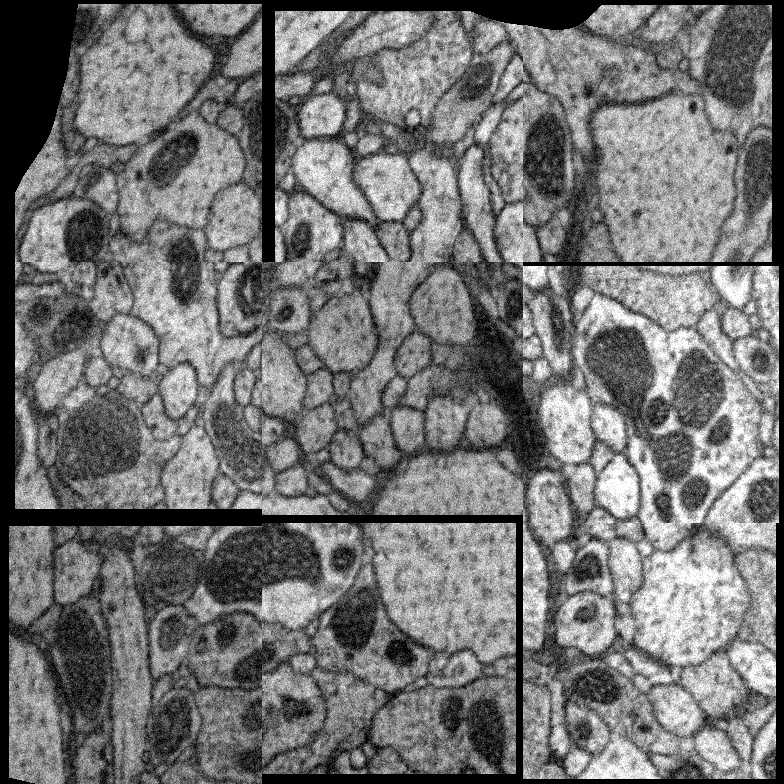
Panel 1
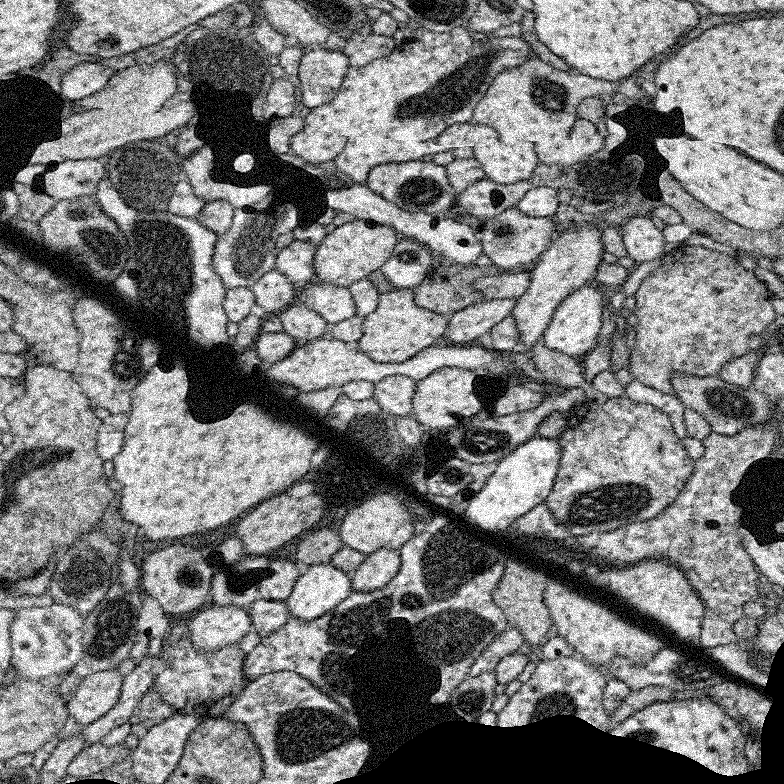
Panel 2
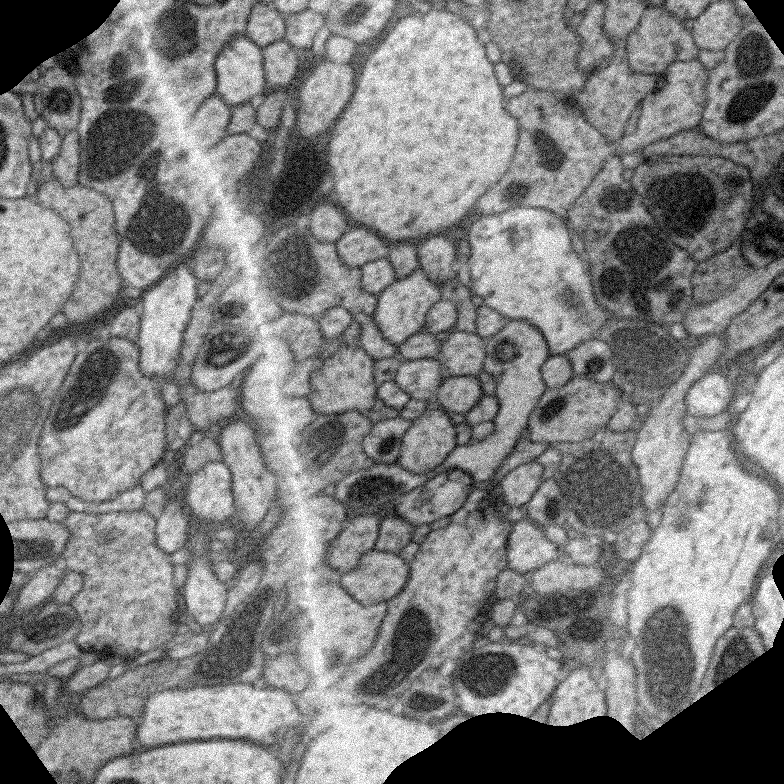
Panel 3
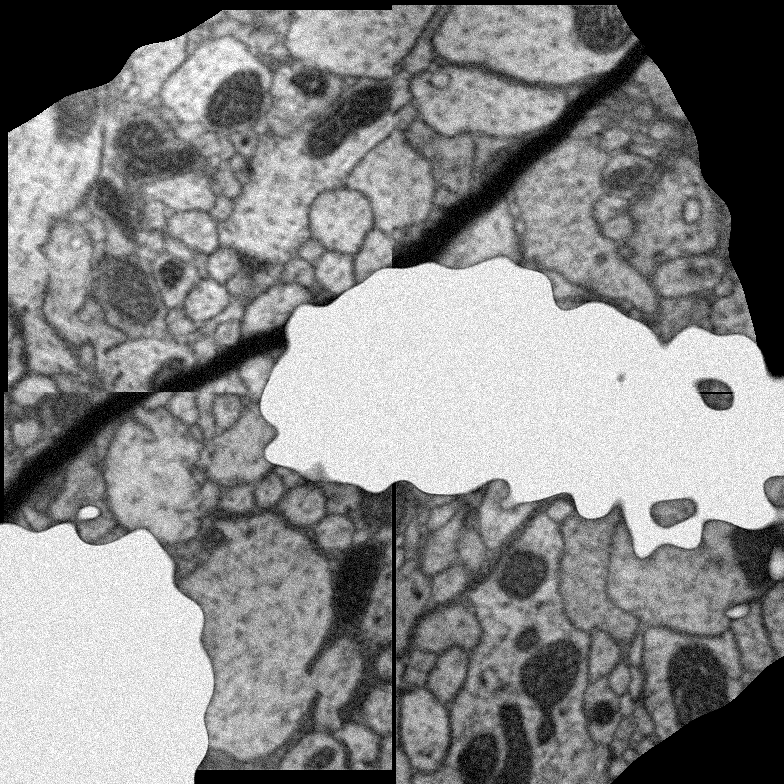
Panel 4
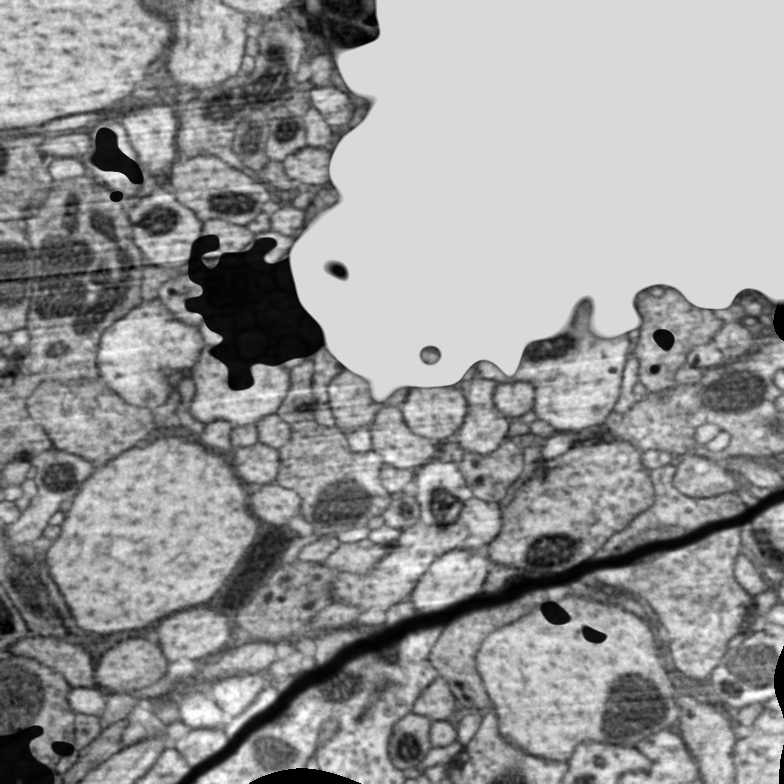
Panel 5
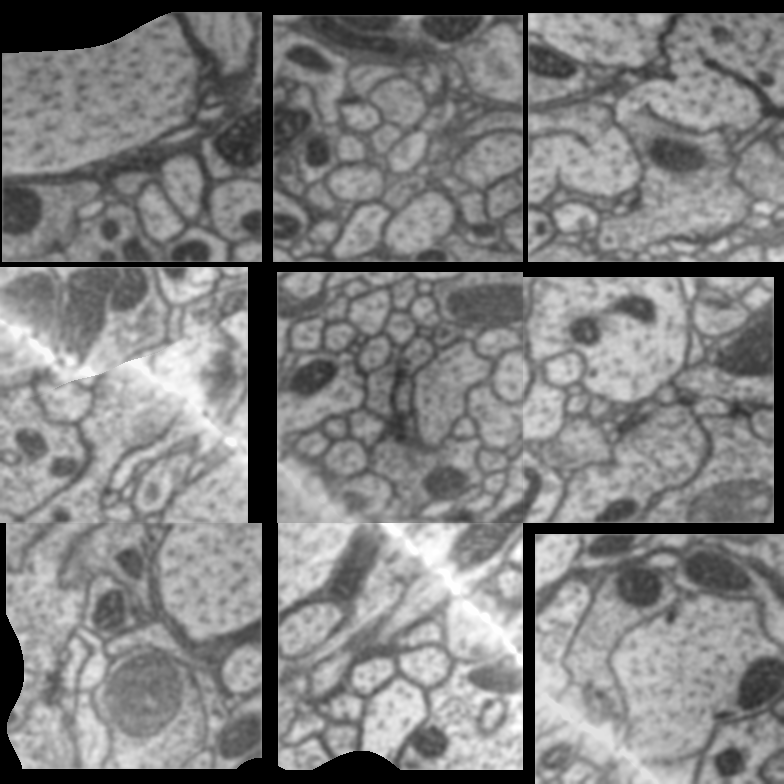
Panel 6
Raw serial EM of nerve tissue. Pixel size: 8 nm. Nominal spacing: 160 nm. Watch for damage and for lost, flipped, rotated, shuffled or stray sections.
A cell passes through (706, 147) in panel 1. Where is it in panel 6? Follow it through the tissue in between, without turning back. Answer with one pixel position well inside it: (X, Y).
(707, 661)

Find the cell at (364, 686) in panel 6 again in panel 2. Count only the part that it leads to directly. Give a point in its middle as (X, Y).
(277, 585)

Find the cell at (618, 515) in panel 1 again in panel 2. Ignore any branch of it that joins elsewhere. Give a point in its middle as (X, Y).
(322, 588)

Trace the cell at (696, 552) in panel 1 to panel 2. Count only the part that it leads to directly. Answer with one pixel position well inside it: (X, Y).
(203, 684)

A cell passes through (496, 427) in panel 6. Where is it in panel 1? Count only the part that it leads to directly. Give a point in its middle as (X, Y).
(414, 356)

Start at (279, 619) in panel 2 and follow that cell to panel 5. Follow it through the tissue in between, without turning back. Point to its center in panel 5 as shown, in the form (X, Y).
(202, 750)

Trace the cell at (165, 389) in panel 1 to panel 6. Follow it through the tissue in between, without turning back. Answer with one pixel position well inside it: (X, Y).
(361, 182)

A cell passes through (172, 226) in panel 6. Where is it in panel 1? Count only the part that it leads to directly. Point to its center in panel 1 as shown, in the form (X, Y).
(75, 569)

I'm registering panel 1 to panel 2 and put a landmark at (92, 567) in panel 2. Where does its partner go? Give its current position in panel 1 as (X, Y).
(564, 709)

